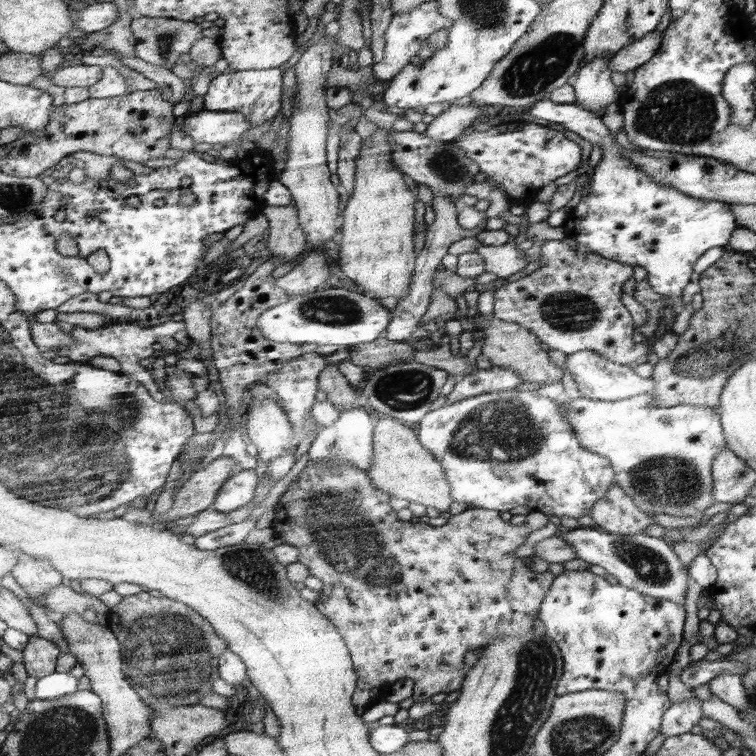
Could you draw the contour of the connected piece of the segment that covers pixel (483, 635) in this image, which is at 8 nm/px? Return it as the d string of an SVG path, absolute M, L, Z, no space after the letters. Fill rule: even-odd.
M310 460L298 475L298 480L292 481L286 492L278 502L280 516L275 518L274 528L277 530L278 539L288 542L302 551L298 561L309 568L310 576L314 576L323 583L322 592L314 603L332 624L336 625L343 639L351 650L351 660L354 662L355 671L358 673L358 686L354 694L354 703L357 707L367 707L374 701L383 698L391 685L400 679L410 679L415 682L415 702L430 701L438 692L450 693L463 686L464 680L464 656L468 652L478 653L488 641L492 641L498 634L512 634L512 637L524 637L529 630L533 630L536 624L536 613L539 613L543 599L550 592L554 574L552 572L532 572L522 558L516 558L516 548L520 548L528 534L534 530L540 530L548 524L548 515L543 512L530 511L525 516L524 524L515 525L505 522L498 511L468 507L462 513L448 515L447 523L443 526L430 526L426 519L419 522L400 522L396 512L390 508L390 498L387 492L382 492L371 483L371 479L355 466L349 466L347 462L313 462Z

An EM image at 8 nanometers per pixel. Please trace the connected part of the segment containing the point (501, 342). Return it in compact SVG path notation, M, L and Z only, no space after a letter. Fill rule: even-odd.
M480 314L477 328L482 331L484 340L481 354L493 366L518 371L525 382L545 382L540 383L541 386L561 382L564 368L560 369L552 363L548 352L542 349L539 338L528 329L525 329L521 324L505 321L494 315L486 318L486 315Z

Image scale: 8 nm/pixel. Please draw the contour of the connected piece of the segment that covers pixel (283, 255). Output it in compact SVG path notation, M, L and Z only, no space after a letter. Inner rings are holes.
M290 204L287 206L265 205L263 215L269 220L269 238L267 248L270 254L280 263L298 261L300 254L306 250L307 233L300 222L299 210Z

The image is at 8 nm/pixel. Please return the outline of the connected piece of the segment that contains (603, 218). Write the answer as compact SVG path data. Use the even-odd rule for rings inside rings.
M550 100L536 102L527 109L536 118L562 125L568 131L576 133L582 139L600 146L602 159L594 166L594 174L587 195L583 195L579 204L567 214L561 230L568 239L574 239L581 247L590 249L610 260L626 263L632 267L642 267L647 272L646 280L656 288L661 295L669 296L672 308L677 306L676 314L682 308L682 291L694 275L692 267L700 256L711 248L727 248L732 239L732 233L737 227L737 216L726 201L709 201L688 196L672 186L665 187L656 184L648 174L640 172L632 160L622 158L620 146L614 142L610 130L593 112L588 112L576 104L555 104Z

